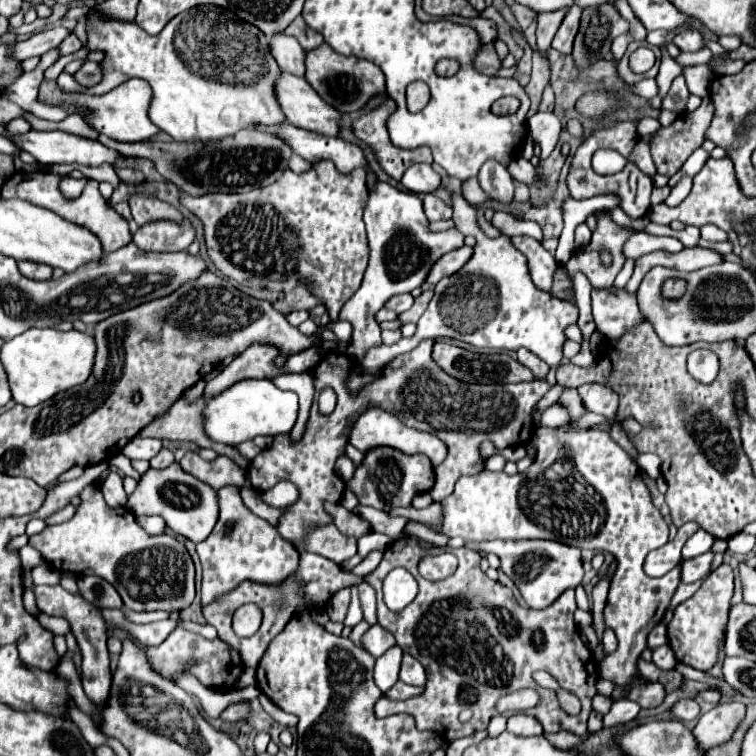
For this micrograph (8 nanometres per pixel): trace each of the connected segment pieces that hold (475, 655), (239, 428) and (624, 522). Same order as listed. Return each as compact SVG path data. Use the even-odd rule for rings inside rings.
M397 539L383 555L379 567L367 575L367 581L377 591L377 623L393 633L397 645L417 657L427 671L427 683L423 693L405 701L391 701L381 697L375 705L375 717L389 717L405 711L415 717L419 731L433 731L445 741L469 737L487 729L491 717L497 715L495 703L505 693L533 687L539 691L539 703L529 709L545 731L573 731L575 735L587 735L587 719L593 711L591 701L597 695L597 667L593 653L585 649L581 633L575 625L573 613L577 609L575 589L567 589L553 605L541 611L525 609L517 603L511 589L499 581L489 579L481 569L481 555L473 549L451 549L459 559L459 567L453 577L445 581L425 581L417 573L417 561L423 555L417 539ZM395 567L405 567L419 583L415 603L407 605L401 613L387 609L383 601L383 579ZM533 671L549 671L561 689L571 691L581 701L581 713L569 715L559 707L557 691L537 687L531 679ZM471 709L473 717L467 723L459 721L459 713Z
M245 379L207 401L205 431L213 441L237 445L257 435L289 433L297 421L297 393L279 389L271 379Z
M565 427L561 429L537 429L533 439L535 439L535 447L537 447L537 457L533 461L533 465L525 471L525 473L519 473L519 475L507 475L507 473L493 473L493 471L481 471L477 475L471 475L471 477L461 477L455 485L455 491L451 493L451 497L447 497L445 501L441 501L443 505L443 513L445 513L445 519L443 519L443 533L449 535L449 537L463 537L465 541L491 541L491 539L553 539L553 541L559 541L559 543L565 543L565 545L571 545L571 547L579 547L579 549L595 549L595 551L609 551L615 555L617 559L617 571L615 571L615 577L611 581L611 589L609 589L609 597L607 597L607 605L605 605L605 623L607 627L611 627L617 635L617 641L619 641L619 647L615 653L609 653L605 657L605 661L601 663L601 677L603 679L611 679L615 685L627 685L633 675L637 675L635 671L635 663L641 655L641 651L647 647L647 633L663 621L663 615L665 611L669 609L671 605L671 599L681 583L681 575L679 575L679 569L681 569L681 561L663 577L649 577L645 571L643 571L643 563L645 563L645 557L649 551L661 547L667 543L667 537L669 537L669 529L667 529L667 523L663 519L663 515L659 513L659 509L653 505L651 501L651 495L649 495L649 489L639 473L639 467L635 465L635 461L609 437L607 431L601 431L601 429L583 429L583 431L575 431L575 433L567 433Z

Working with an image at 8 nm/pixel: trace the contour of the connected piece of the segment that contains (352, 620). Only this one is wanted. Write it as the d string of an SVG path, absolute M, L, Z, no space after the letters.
M357 585L351 587L351 605L349 605L349 613L345 617L345 625L349 627L355 627L359 621L361 621L361 603L359 603L359 591L357 591Z

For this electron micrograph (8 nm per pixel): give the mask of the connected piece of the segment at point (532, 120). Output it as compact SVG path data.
M535 113L527 119L527 127L531 131L531 137L541 145L541 159L547 159L555 145L559 143L557 133L557 115L555 113Z

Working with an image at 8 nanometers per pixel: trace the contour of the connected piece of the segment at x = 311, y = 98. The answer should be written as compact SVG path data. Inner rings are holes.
M281 73L277 79L277 99L291 125L321 135L339 135L341 113L317 97L305 79Z

